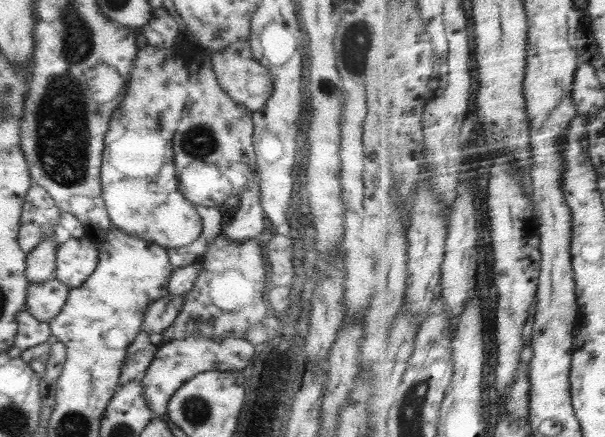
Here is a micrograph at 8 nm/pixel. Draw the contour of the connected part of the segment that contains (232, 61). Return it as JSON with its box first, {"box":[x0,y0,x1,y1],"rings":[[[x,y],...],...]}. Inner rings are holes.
{"box":[209,40,273,112],"rings":[[[240,40],[230,44],[227,48],[212,52],[209,60],[212,62],[214,73],[216,74],[220,87],[236,102],[251,112],[263,108],[263,105],[271,96],[273,83],[271,73],[267,67],[264,67],[252,56],[250,42]]]}

